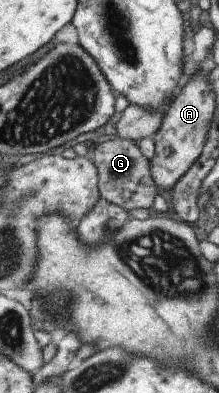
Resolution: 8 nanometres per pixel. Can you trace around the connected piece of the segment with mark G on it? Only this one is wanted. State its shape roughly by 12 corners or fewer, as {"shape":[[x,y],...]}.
{"shape":[[133,141],[98,143],[90,160],[101,197],[128,213],[157,193]]}

